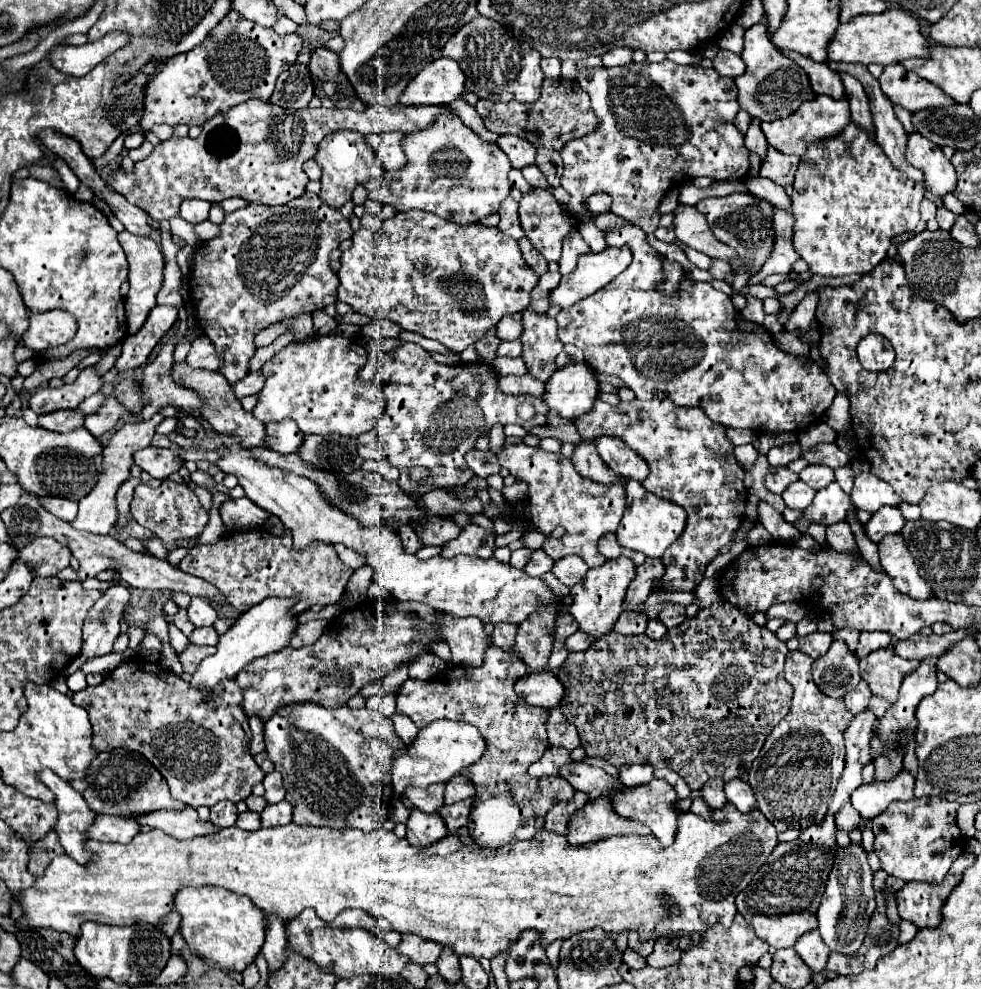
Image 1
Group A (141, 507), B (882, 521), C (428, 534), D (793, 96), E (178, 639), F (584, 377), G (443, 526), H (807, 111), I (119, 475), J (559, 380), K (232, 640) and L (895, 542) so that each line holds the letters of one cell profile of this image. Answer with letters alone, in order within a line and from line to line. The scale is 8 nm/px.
A
B
C G
D
E
F J
H
I
K
L

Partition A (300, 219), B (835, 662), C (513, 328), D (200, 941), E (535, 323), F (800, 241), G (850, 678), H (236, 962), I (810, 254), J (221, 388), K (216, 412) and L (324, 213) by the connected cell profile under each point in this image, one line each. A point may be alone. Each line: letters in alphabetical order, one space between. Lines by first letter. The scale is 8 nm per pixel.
A L
B G
C
D H
E
F I
J K

